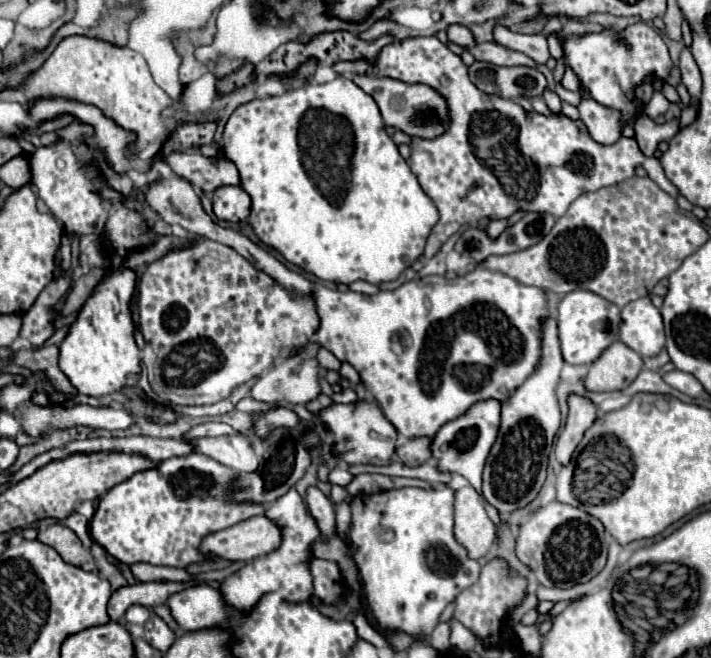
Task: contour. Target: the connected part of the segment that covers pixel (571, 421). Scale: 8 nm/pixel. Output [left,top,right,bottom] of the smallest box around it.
[555,396,595,466]

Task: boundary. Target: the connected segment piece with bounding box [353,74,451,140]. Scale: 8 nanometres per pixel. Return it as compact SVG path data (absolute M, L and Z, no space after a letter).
M363 74L353 76L353 82L377 102L383 122L387 126L405 132L411 138L423 138L423 140L435 140L449 130L451 124L449 106L447 100L435 88L427 84L407 84L393 78L369 78Z

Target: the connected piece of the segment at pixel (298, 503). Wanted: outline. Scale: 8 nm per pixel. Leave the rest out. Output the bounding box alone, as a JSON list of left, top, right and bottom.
[221,488,319,612]

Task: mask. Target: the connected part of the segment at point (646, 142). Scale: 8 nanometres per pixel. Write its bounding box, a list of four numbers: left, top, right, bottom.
[633,114,679,156]

